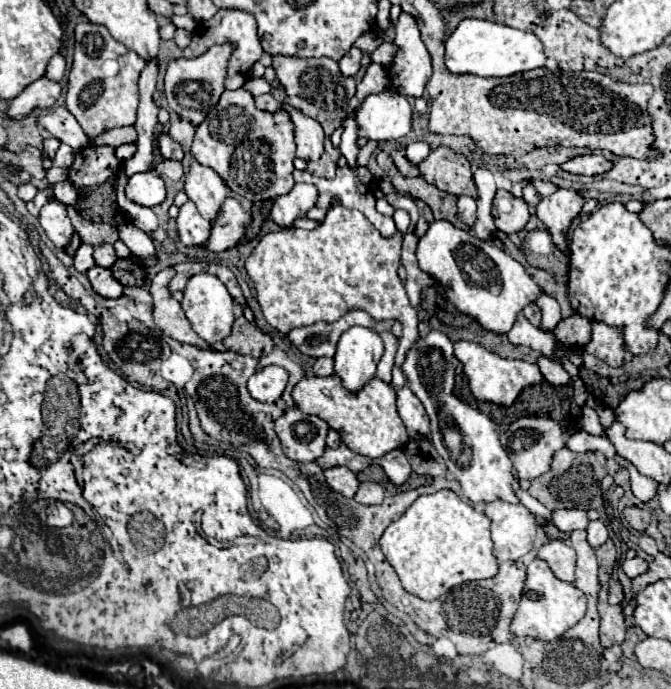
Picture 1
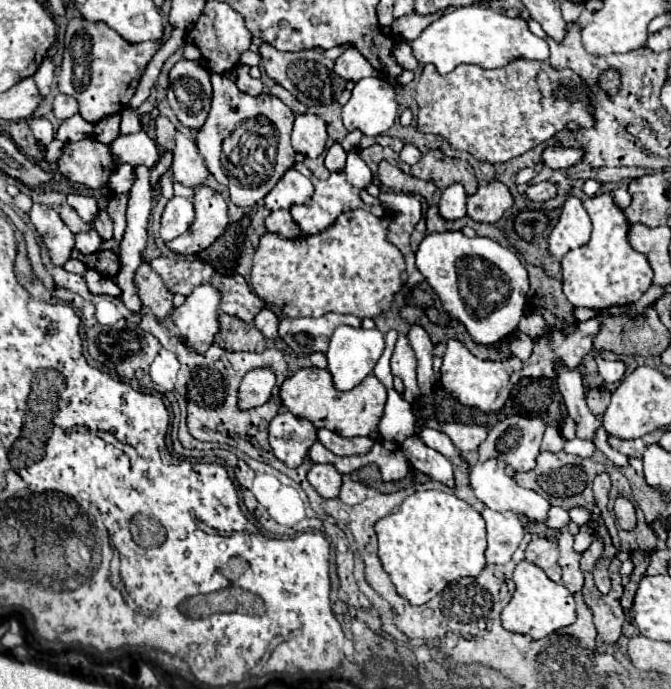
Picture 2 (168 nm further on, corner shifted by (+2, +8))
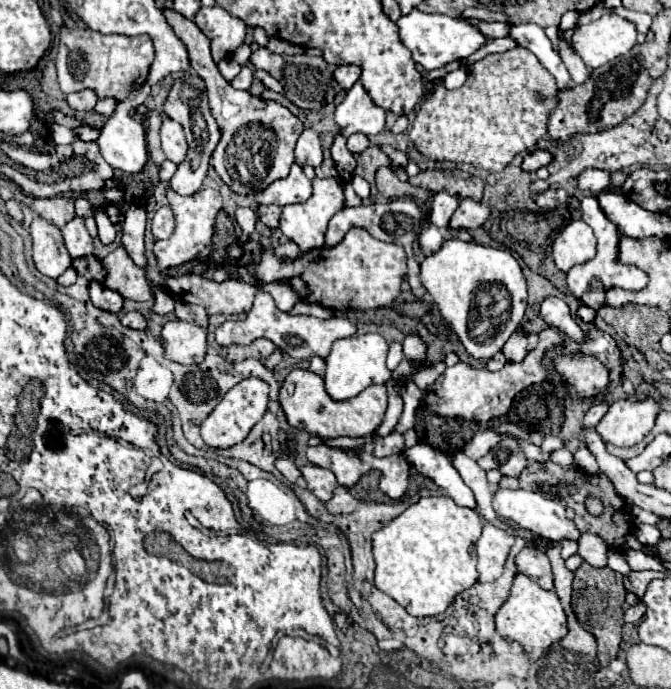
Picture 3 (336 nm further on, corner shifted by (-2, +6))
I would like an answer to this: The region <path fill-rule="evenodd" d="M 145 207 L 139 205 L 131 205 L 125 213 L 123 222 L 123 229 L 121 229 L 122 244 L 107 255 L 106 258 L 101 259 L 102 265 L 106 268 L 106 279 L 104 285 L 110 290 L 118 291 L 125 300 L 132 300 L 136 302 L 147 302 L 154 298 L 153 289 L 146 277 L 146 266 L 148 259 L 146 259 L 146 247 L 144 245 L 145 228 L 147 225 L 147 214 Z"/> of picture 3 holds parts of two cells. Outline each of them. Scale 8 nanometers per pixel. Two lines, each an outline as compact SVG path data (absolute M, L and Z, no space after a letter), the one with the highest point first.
M131 205L125 213L123 229L121 229L122 246L138 267L146 269L146 247L144 245L147 214L145 207Z
M122 245L101 260L107 272L104 285L108 289L118 291L125 300L147 302L154 298L146 271L132 261Z

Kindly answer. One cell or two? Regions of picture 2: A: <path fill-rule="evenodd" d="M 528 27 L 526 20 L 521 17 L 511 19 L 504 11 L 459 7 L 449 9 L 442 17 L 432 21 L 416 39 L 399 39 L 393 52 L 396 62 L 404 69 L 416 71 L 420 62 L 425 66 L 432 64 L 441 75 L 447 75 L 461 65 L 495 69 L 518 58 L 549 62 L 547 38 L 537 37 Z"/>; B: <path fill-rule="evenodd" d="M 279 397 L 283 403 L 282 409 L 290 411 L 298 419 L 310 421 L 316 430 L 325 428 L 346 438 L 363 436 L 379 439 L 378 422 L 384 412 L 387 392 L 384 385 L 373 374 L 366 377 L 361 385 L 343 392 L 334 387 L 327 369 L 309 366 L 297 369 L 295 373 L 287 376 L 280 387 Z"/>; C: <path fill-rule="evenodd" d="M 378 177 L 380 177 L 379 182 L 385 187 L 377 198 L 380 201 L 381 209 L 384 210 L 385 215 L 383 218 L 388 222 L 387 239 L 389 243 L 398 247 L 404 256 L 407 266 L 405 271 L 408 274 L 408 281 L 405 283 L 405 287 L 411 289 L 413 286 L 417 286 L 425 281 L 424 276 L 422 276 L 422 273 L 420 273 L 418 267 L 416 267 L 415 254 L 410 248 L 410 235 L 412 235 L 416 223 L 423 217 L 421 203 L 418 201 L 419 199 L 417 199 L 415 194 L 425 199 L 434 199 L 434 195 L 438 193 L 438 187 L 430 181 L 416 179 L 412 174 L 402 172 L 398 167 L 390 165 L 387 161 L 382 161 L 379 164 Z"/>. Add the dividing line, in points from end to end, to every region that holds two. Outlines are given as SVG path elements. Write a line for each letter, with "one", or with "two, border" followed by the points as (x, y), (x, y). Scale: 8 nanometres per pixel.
A: two, border (402, 39), (411, 50), (419, 61)
B: one
C: two, border (385, 189), (412, 192), (414, 194)

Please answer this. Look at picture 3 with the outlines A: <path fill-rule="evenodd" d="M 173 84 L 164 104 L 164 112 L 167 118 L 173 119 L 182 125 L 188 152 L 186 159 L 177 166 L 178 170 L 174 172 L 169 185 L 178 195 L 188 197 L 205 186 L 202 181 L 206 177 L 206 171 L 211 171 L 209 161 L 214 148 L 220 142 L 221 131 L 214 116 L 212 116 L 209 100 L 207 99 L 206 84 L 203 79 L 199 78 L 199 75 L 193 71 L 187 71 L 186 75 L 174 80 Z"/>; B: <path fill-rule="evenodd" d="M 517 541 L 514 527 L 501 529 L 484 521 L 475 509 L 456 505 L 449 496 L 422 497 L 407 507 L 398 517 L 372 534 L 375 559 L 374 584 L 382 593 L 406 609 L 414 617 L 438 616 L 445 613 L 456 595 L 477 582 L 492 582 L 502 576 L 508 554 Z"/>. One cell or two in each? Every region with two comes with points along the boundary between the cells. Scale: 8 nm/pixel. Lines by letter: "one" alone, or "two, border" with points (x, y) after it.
A: one
B: two, border (484, 521), (475, 544), (479, 581)

